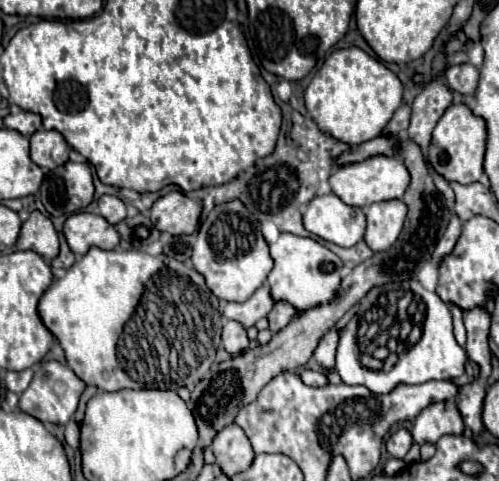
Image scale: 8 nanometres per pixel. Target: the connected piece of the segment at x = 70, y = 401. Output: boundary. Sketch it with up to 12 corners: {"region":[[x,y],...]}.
{"region":[[68,365],[34,367],[18,407],[64,425],[86,383]]}

